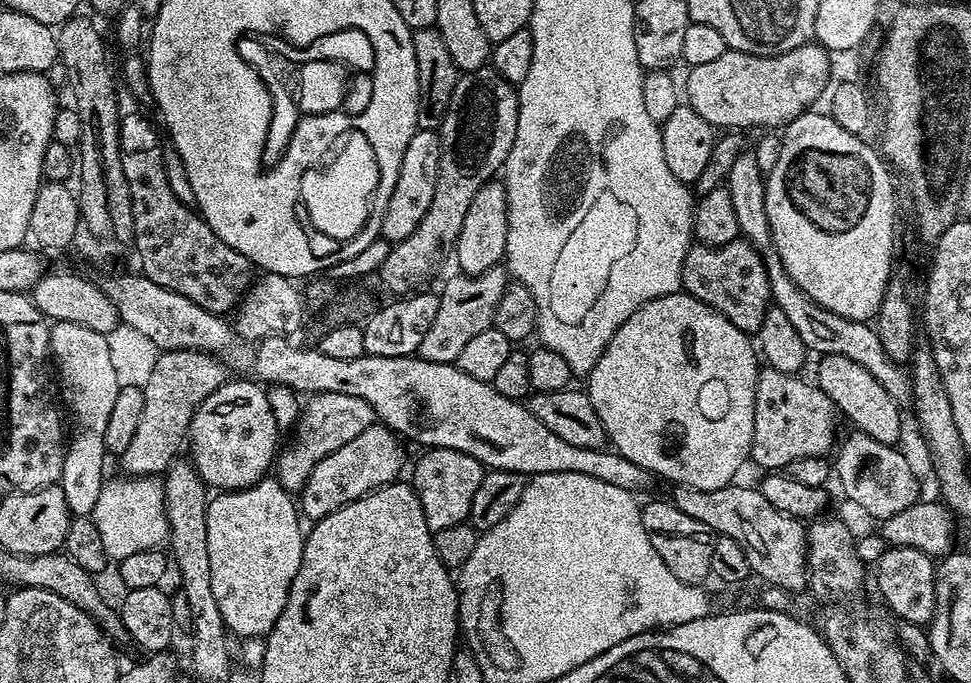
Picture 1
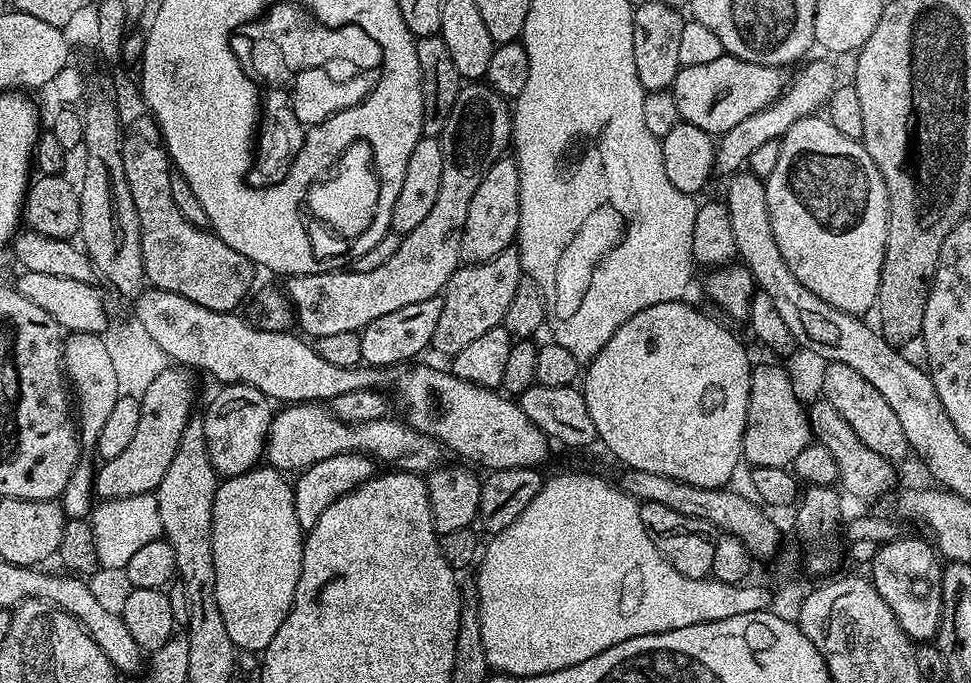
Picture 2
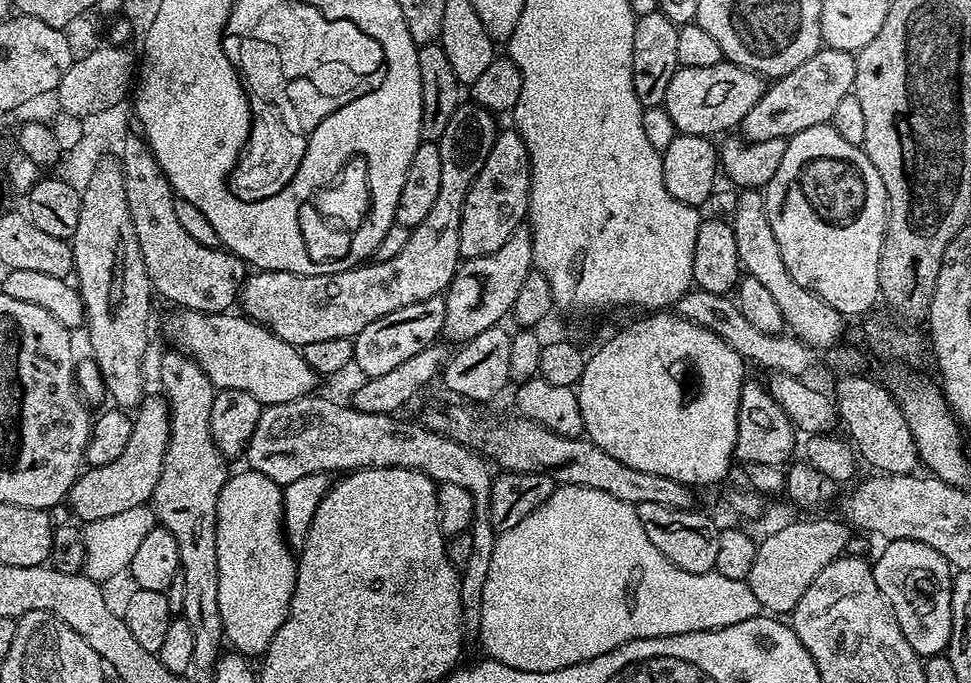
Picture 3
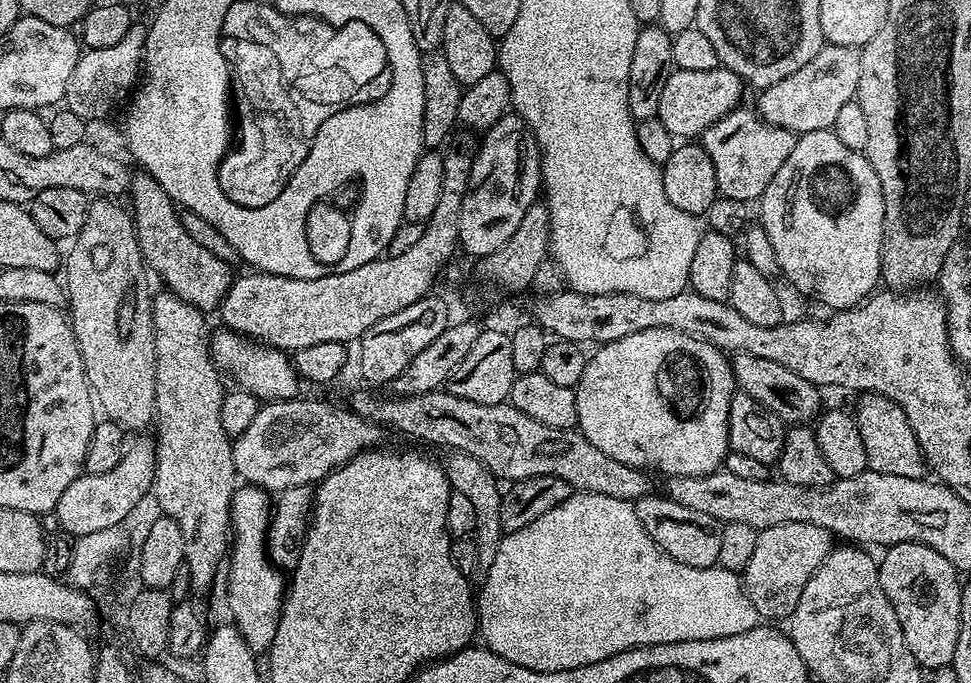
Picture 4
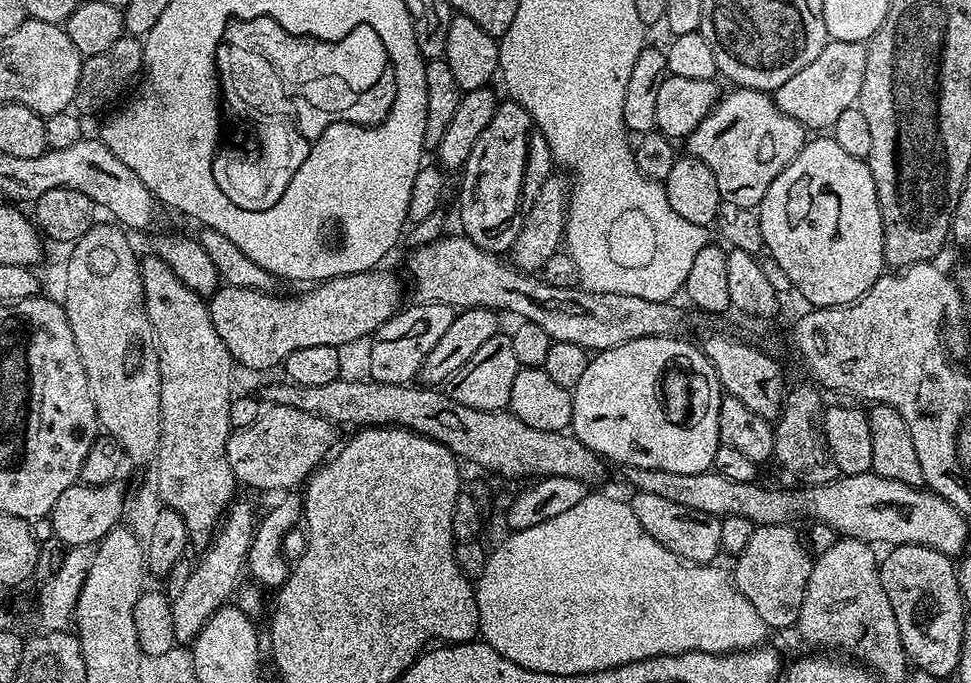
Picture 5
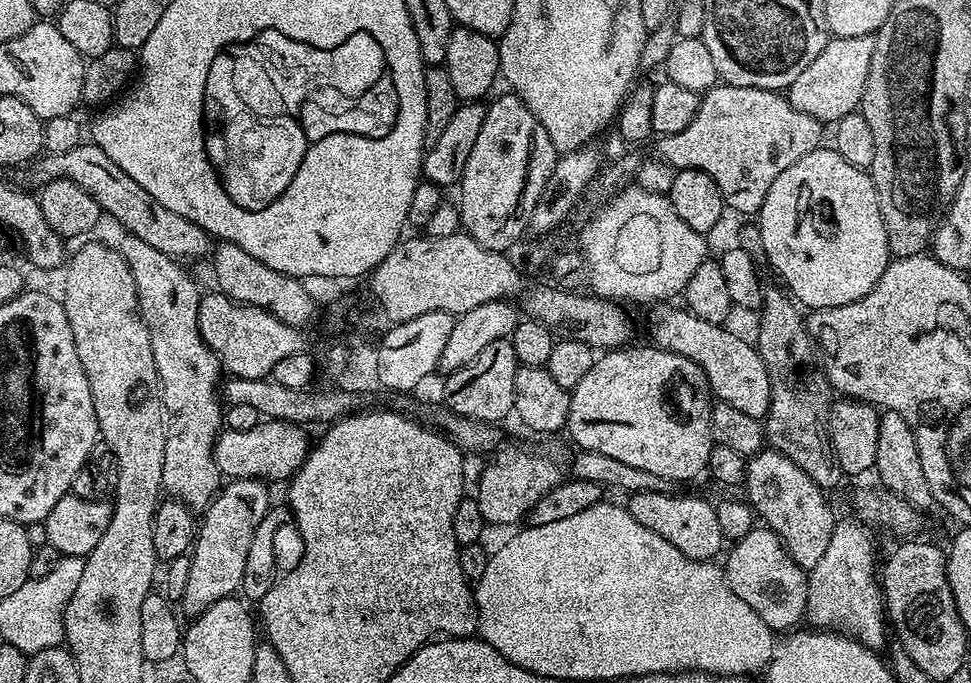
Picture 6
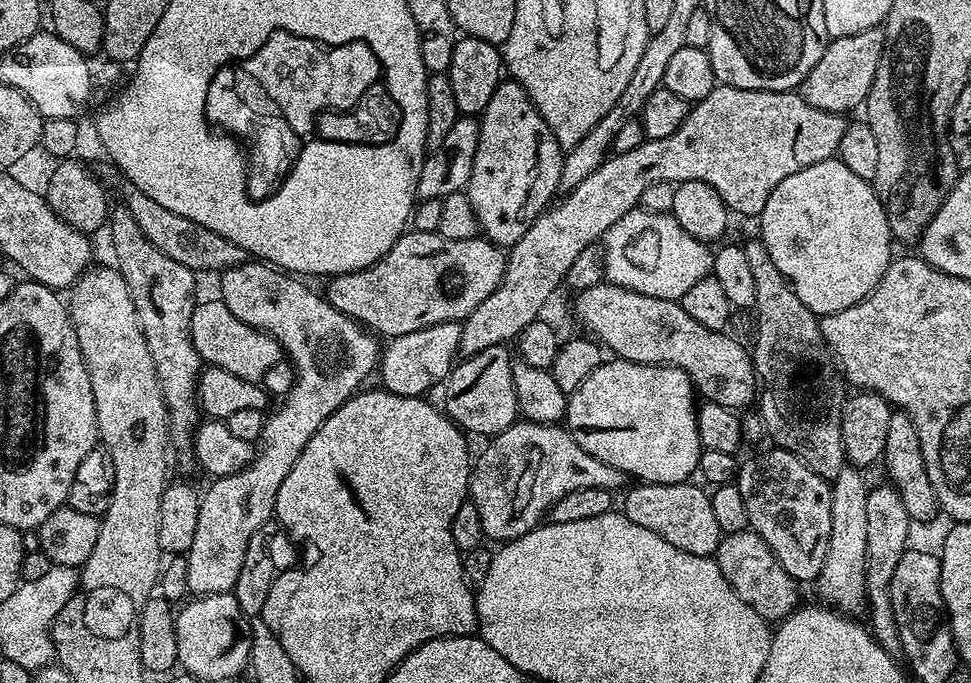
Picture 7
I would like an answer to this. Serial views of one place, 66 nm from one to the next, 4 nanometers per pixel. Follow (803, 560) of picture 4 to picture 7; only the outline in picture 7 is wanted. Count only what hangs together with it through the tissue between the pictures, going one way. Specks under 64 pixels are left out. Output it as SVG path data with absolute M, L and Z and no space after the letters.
M745 530L721 535L714 559L738 598L742 598L742 602L746 602L746 606L753 608L764 620L779 622L796 611L797 581L782 568L770 546L756 532Z

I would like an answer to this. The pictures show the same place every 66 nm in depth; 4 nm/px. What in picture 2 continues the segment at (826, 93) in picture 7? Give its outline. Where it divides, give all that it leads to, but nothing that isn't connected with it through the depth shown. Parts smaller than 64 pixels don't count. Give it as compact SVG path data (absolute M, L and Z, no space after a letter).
M809 59L803 65L797 76L793 75L788 81L788 87L784 93L766 106L766 110L758 110L758 114L750 114L743 122L738 122L738 126L730 126L719 139L716 140L716 166L714 169L717 177L731 178L741 171L751 161L754 150L758 146L766 146L766 142L771 140L779 141L794 126L794 122L806 120L817 115L816 112L827 105L832 91L836 89L838 77L836 68L828 60Z

